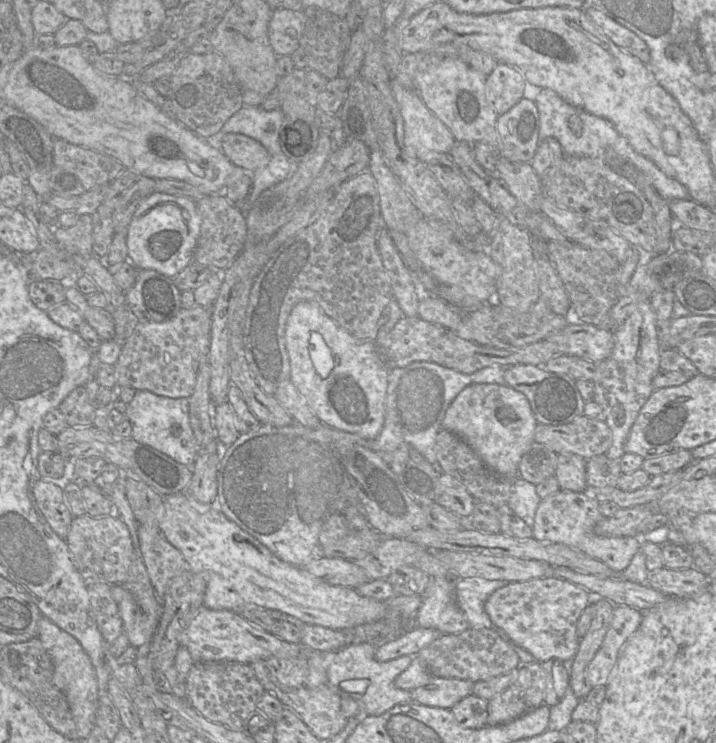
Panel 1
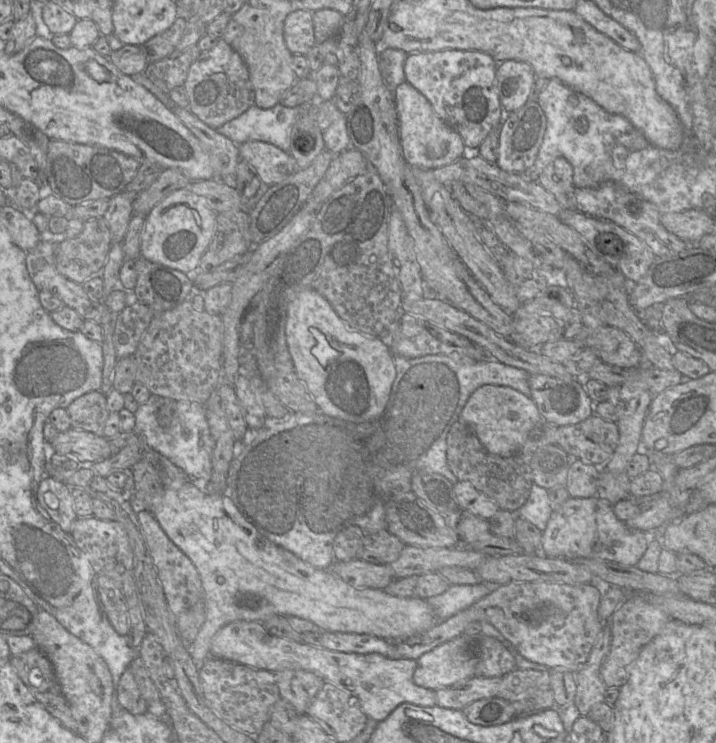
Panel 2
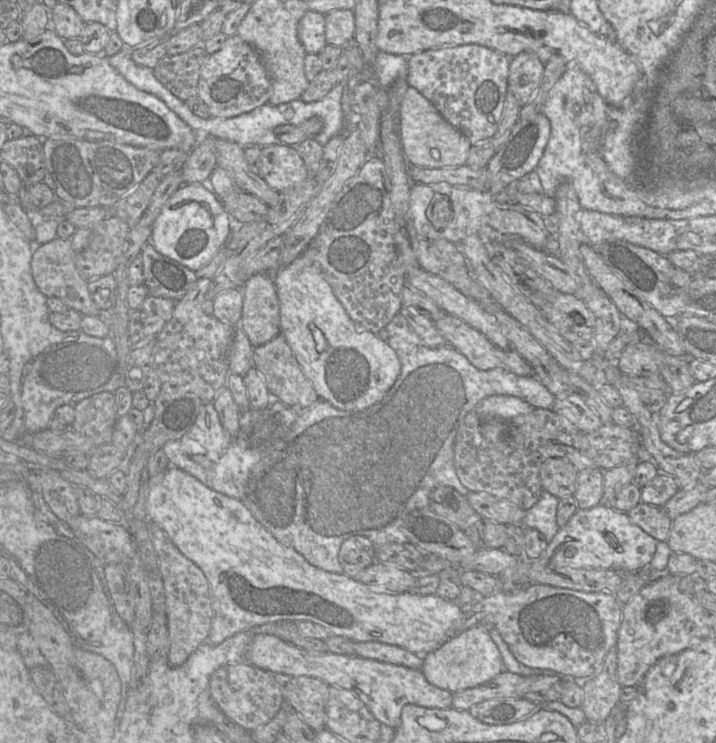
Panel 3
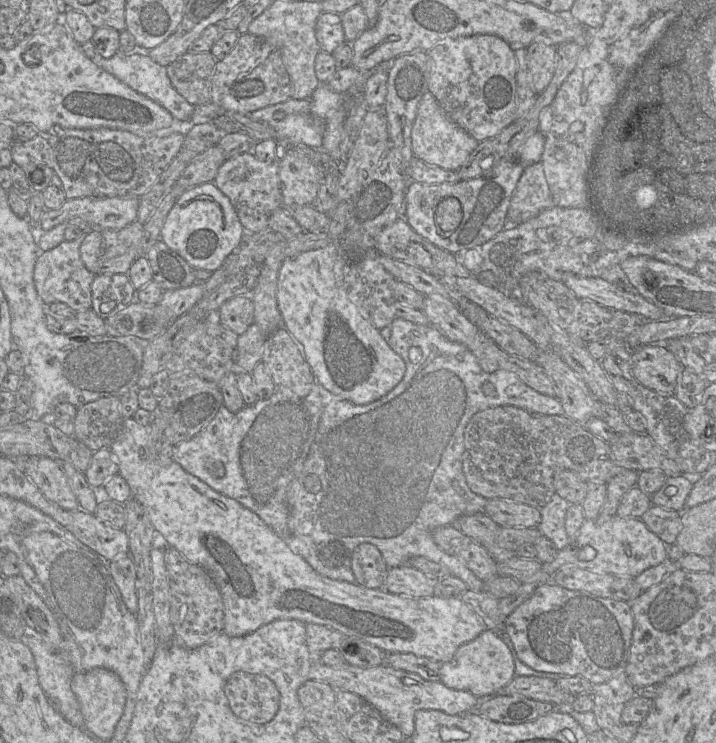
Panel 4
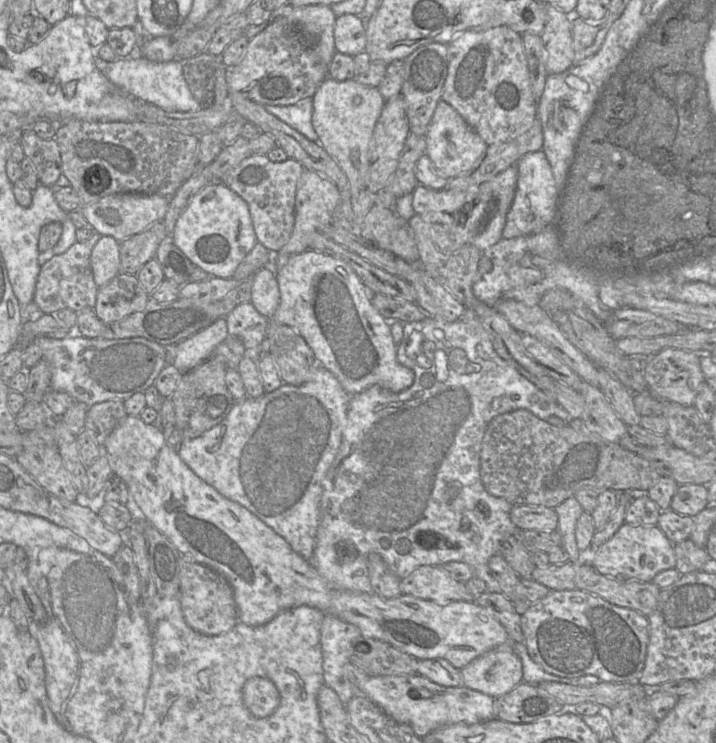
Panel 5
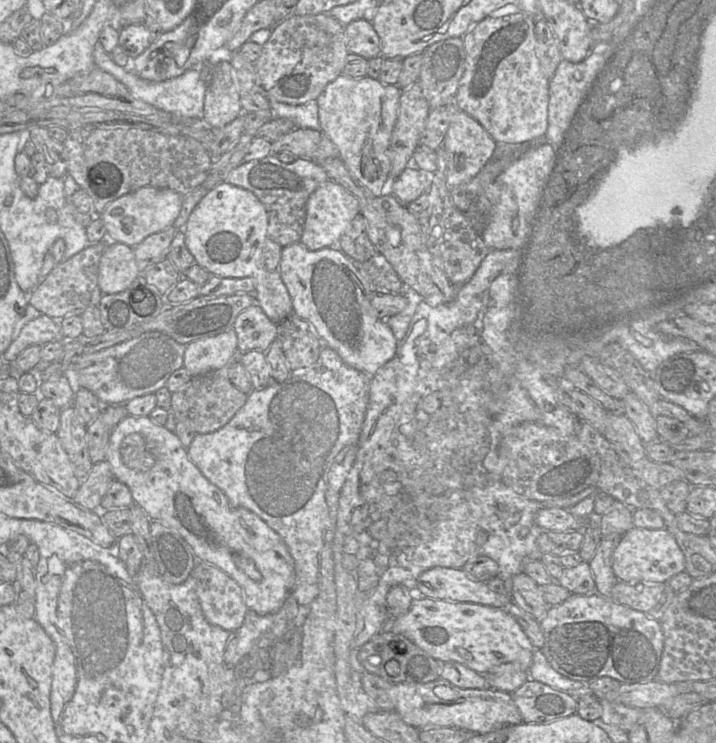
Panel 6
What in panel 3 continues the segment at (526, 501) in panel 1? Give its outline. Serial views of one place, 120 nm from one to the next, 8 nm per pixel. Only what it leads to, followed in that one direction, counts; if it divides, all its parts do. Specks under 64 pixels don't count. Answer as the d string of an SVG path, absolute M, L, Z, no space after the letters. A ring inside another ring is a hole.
M543 490L536 504L525 511L522 527L538 530L549 543L559 530L556 520L558 502L557 497Z

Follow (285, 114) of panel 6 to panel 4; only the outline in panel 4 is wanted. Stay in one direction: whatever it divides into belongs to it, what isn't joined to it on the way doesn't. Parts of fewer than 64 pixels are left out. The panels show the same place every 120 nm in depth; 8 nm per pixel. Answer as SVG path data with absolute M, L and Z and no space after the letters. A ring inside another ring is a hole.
M311 97L292 99L260 110L249 116L254 121L267 122L275 131L275 140L279 144L304 144L314 149L322 149L324 122L311 112ZM282 111L286 114L282 120L275 120L274 114Z

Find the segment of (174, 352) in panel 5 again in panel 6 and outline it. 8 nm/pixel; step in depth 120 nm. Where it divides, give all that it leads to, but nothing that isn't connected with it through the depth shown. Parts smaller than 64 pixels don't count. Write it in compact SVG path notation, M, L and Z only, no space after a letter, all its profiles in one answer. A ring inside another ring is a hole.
M234 329L186 345L183 367L192 377L225 366L238 351Z

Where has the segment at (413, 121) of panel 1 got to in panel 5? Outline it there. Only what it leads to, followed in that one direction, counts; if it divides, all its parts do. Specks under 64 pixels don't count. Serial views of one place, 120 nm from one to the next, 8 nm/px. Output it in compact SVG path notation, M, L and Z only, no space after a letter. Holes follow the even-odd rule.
M444 100L438 102L425 138L426 155L438 169L439 175L449 180L469 171L488 147L480 135Z

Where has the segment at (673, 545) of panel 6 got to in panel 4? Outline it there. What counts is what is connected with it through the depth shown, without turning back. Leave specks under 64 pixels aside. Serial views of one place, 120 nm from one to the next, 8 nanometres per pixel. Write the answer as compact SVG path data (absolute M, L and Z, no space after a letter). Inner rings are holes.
M614 516L604 524L586 519L576 539L562 550L549 563L542 563L542 571L552 576L563 566L576 566L598 574L612 574L620 577L635 578L645 570L665 562L668 559L667 544L651 532L641 519ZM586 546L592 547L596 556L592 560L583 560L581 555Z

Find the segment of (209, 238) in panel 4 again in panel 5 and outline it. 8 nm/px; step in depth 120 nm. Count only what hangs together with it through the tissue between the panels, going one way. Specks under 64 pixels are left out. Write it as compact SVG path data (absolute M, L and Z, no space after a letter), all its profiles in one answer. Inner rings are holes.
M211 182L189 202L172 233L175 245L193 265L212 277L233 278L243 258L257 243L248 204L221 182Z

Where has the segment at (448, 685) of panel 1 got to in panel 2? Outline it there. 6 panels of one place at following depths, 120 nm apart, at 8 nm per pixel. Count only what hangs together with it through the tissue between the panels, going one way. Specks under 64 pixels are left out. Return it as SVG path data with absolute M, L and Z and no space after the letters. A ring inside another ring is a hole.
M471 677L449 688L436 690L436 706L462 710L474 701L497 697L501 680L500 677Z

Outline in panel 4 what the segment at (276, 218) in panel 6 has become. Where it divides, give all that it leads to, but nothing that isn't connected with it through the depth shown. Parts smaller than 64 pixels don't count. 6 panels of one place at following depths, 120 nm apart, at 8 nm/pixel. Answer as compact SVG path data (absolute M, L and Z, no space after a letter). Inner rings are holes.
M252 153L235 155L220 166L213 182L229 198L245 233L266 230L271 213L284 204L277 159L265 162Z

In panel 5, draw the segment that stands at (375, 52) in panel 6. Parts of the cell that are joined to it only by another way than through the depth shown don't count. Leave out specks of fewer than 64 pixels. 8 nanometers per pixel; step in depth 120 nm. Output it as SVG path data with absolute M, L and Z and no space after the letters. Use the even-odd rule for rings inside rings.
M350 14L336 17L334 44L336 52L352 57L365 52L366 21L359 16Z

